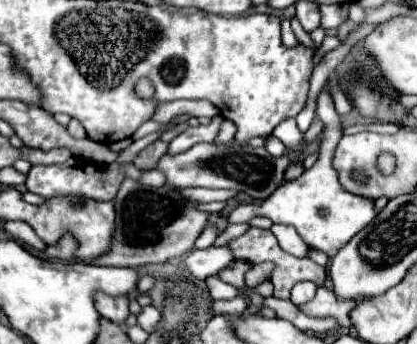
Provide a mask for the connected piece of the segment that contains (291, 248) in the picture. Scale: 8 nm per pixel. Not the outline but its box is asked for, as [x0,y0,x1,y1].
[272,224,310,257]

